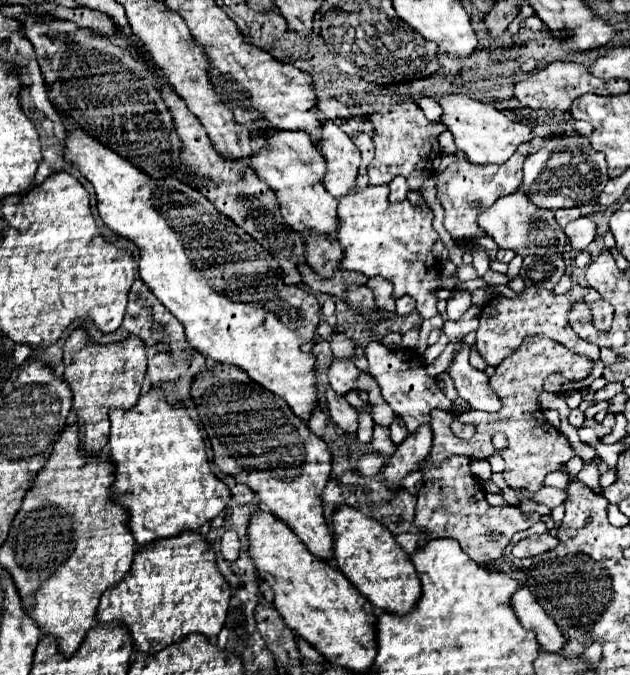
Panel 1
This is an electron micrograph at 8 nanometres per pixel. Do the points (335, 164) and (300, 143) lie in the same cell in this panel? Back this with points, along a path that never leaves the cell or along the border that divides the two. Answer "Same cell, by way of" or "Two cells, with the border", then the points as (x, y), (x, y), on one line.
Two cells, with the border (314, 142), (325, 160), (325, 174), (321, 177), (321, 183), (334, 198), (339, 199)

